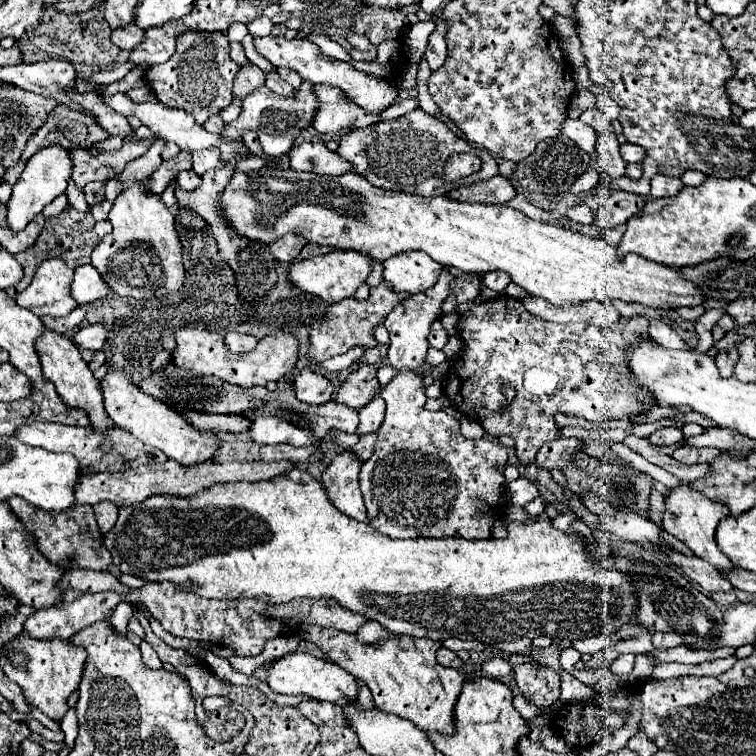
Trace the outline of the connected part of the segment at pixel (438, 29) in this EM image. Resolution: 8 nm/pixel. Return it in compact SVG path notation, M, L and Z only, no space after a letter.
M443 16L435 18L435 30L429 36L429 44L427 44L427 50L425 50L425 60L429 62L431 70L439 68L445 62L445 58L447 58L447 46L445 46L445 32L447 32L447 28L445 26L447 24L445 24Z

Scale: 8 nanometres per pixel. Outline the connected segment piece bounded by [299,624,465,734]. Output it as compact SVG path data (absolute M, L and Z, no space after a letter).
M303 624L299 628L301 640L317 646L331 662L347 670L349 674L367 682L373 702L379 710L397 714L415 722L423 732L435 730L443 734L453 732L453 704L463 686L463 674L453 668L445 668L437 662L439 642L429 638L413 638L413 636L387 636L375 644L359 642L357 634L349 632L333 632L321 626Z

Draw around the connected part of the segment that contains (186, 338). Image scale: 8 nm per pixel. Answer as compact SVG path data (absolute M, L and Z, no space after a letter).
M205 326L177 328L173 336L177 342L173 350L173 364L177 368L187 368L195 374L211 374L225 382L233 382L235 386L241 388L255 388L255 386L265 386L267 382L281 380L295 366L297 352L299 352L297 340L289 332L275 332L263 338L257 344L257 348L251 350L249 354L233 354L225 344L225 336Z

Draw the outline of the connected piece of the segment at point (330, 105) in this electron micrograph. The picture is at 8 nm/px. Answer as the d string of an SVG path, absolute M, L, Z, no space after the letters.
M315 84L315 88L317 96L321 96L321 108L317 110L317 120L313 122L317 132L335 134L381 122L381 114L371 114L357 108L357 104L339 88L323 84Z

